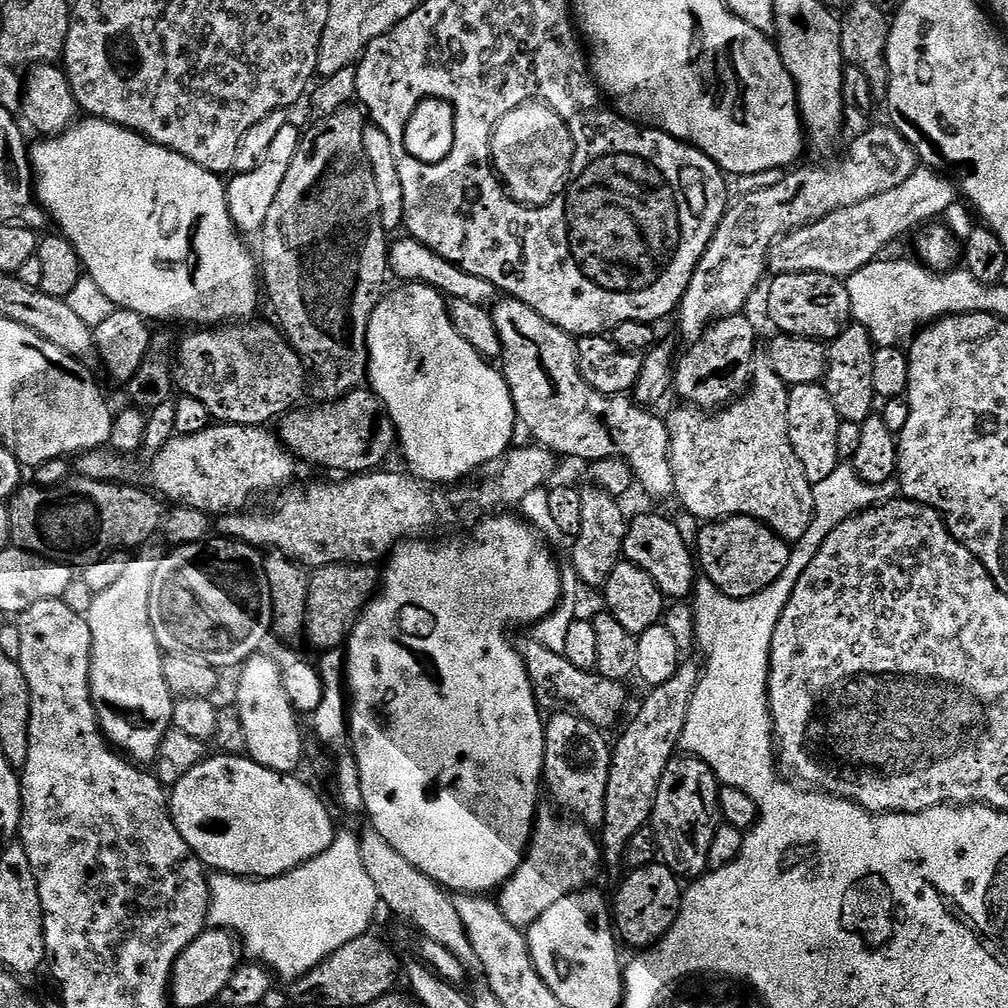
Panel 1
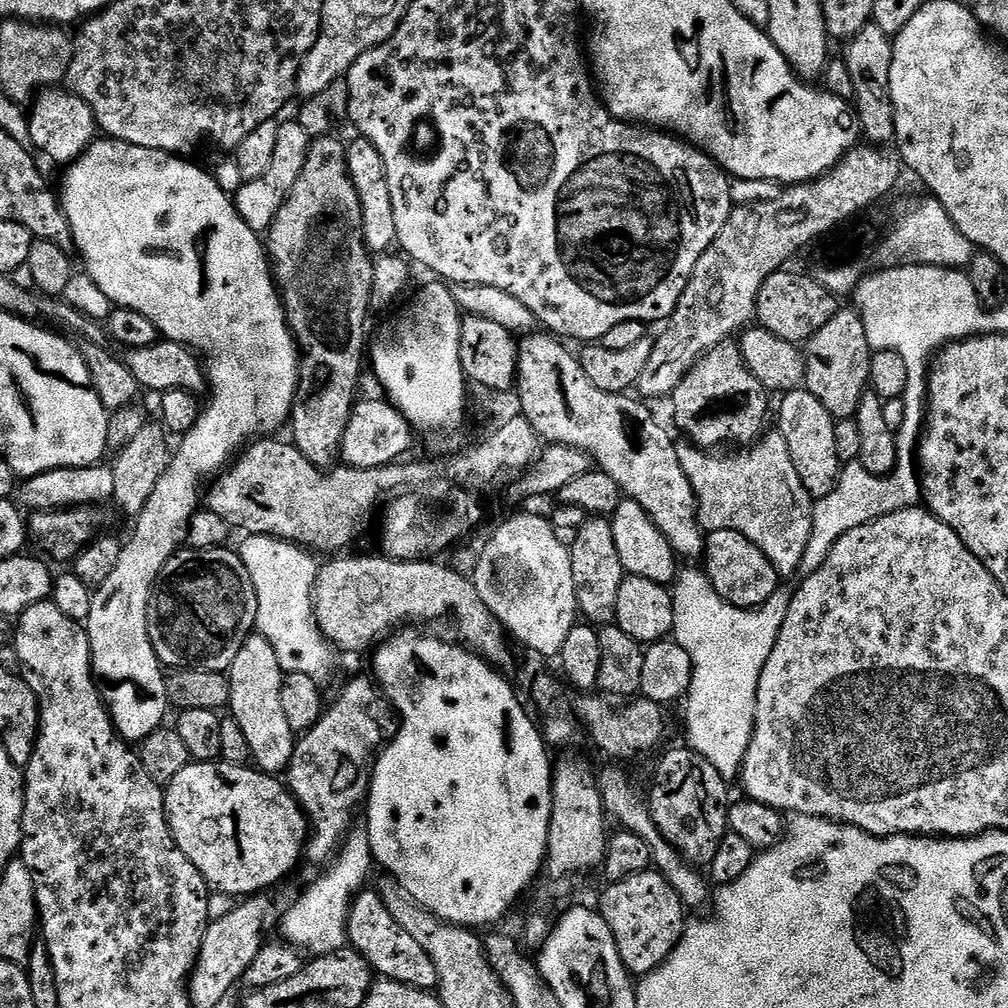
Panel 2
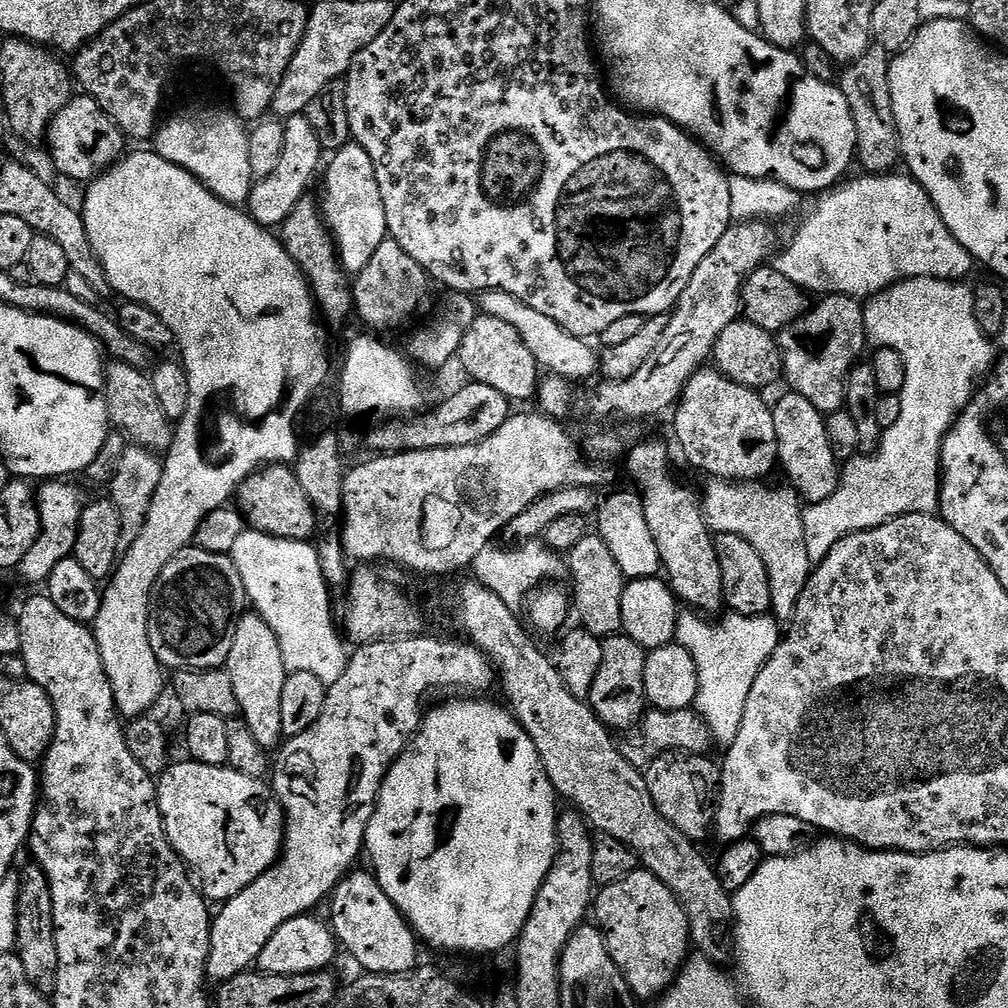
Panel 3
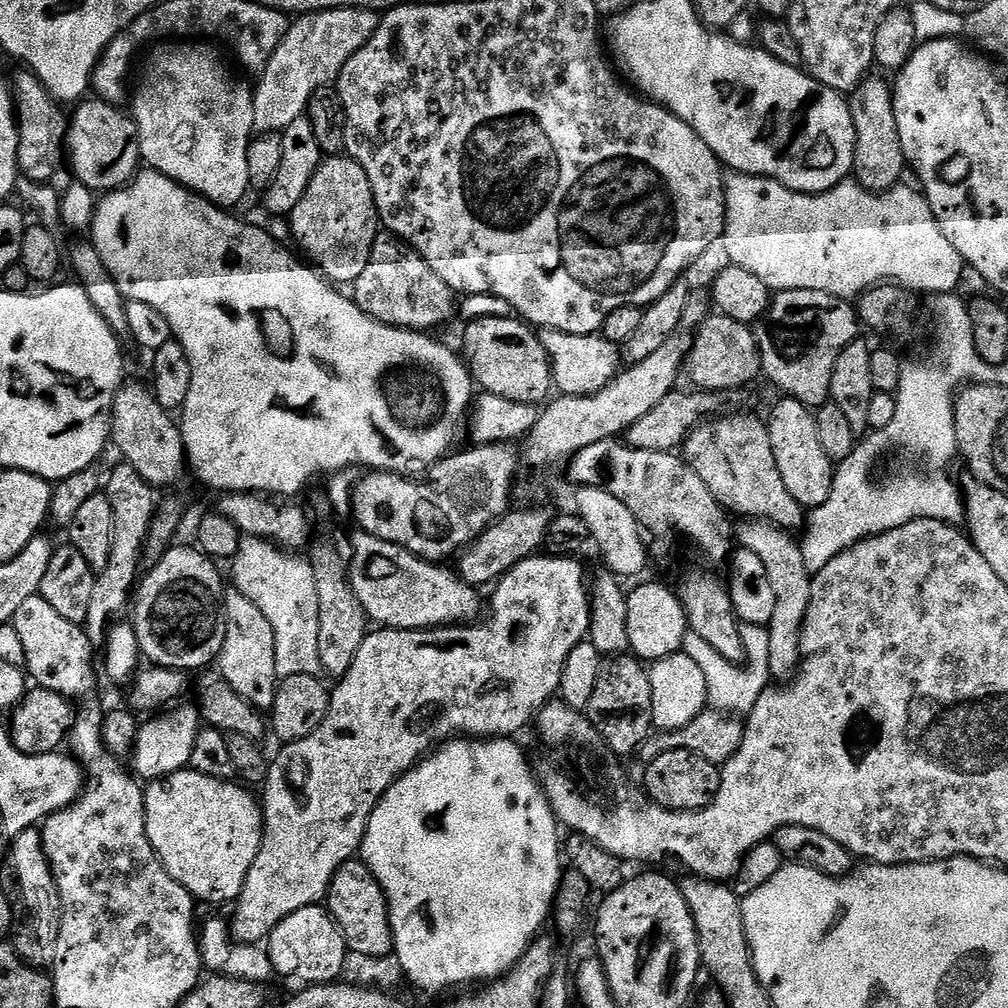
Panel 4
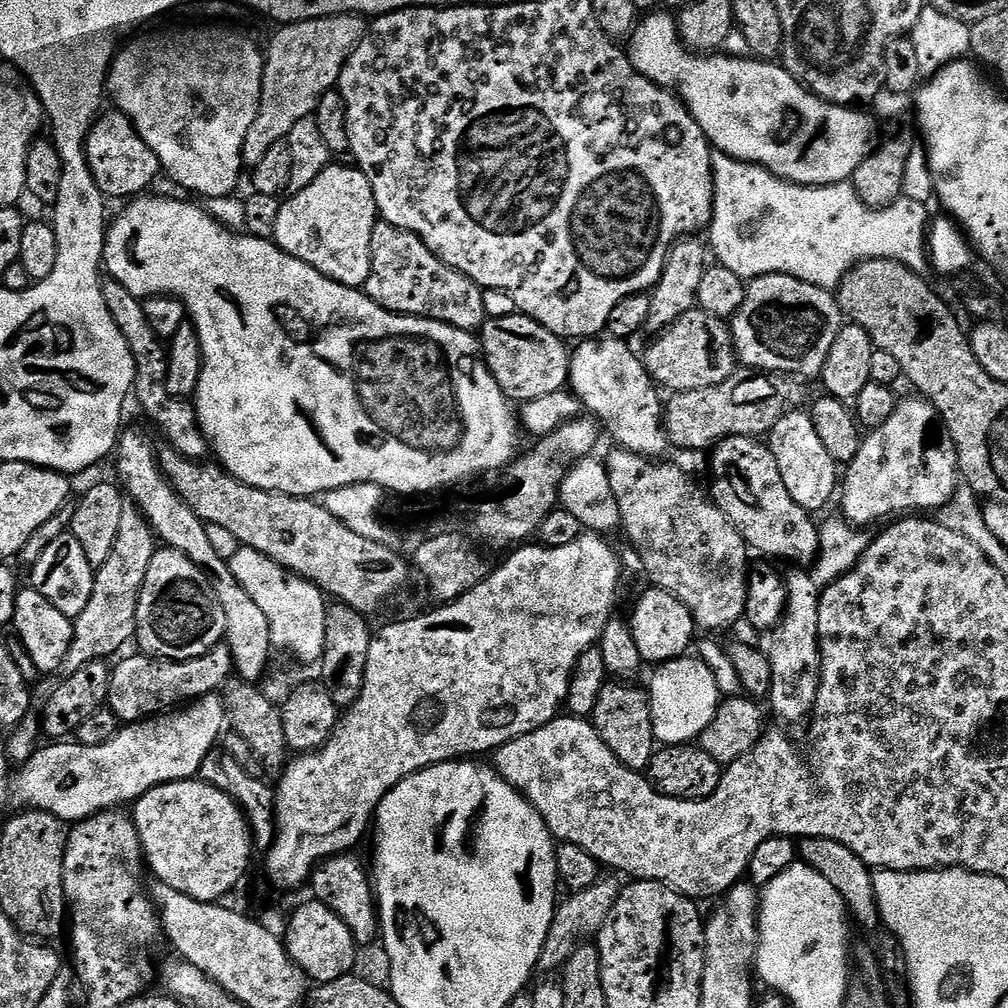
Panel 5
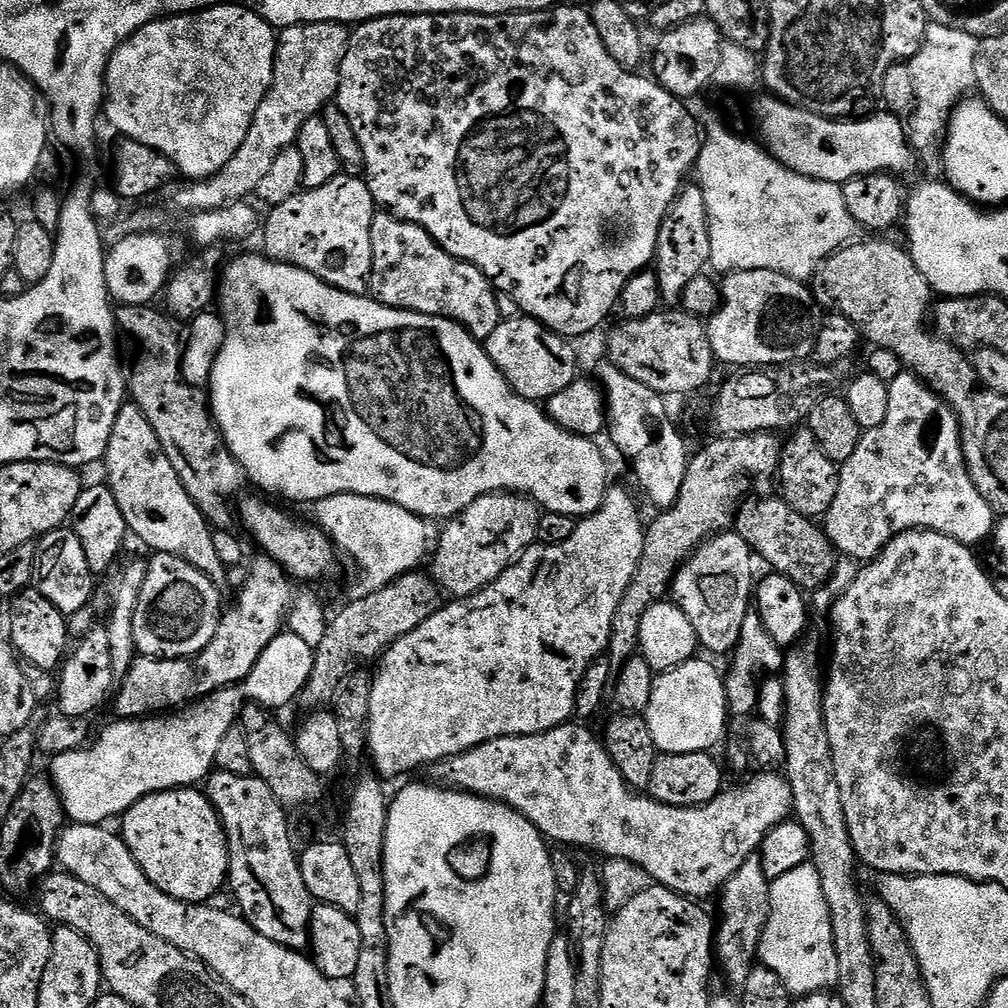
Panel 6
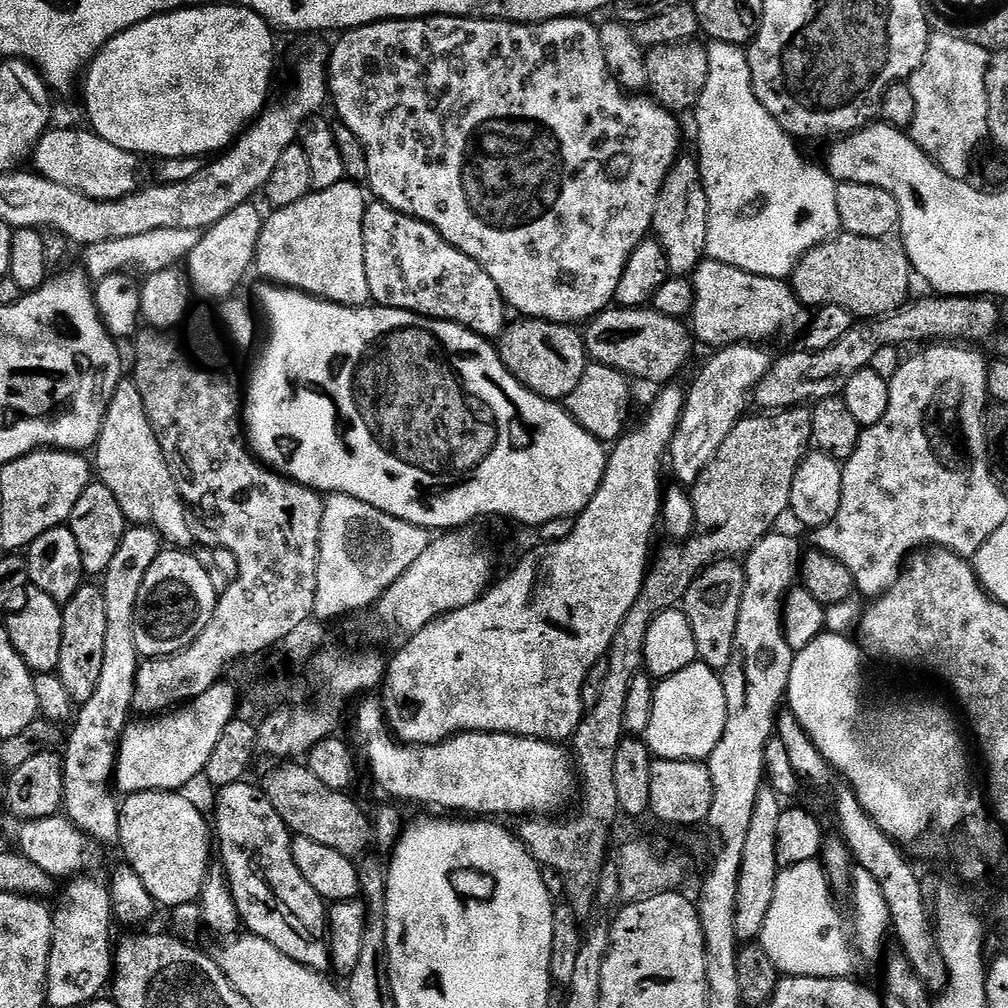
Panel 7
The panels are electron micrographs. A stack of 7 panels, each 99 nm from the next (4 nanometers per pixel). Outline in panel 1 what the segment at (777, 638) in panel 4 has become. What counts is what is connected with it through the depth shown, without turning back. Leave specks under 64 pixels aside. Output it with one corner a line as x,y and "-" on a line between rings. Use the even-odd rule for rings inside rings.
767,366
757,367
752,373
752,379
746,391
739,398
732,401
731,404
712,411
705,411
703,408
693,408
691,406
679,406
673,410
669,416
666,416
668,425
668,434
670,438
670,448
668,457
672,463
672,473
674,474
674,493
675,499
680,499
680,504
692,516
697,516
700,522
711,522
714,520
726,520
729,516
749,516
755,520
761,520
770,530
778,533
782,539
789,542
795,542
806,534
807,527
810,526
812,515
814,514
814,494
812,493
812,484
806,478
806,470
802,462
798,462
798,454
794,454
794,446
790,442
790,426
788,425
788,389
789,385
774,374
774,370

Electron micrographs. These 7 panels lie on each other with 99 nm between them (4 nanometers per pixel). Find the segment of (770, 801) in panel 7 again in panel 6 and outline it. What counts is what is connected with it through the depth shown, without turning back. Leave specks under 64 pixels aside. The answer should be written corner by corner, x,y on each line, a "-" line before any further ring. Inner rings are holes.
753,854
742,862
742,866
738,866
738,870
734,870
734,874
719,893
719,900
720,920
718,916
718,923
714,928
714,960
719,971
720,968
724,971
725,978
736,987
736,990
740,990
743,989
746,978
750,978
750,970
757,963
758,953
762,948
763,928
770,923
771,917
771,883
766,874
762,874
759,855

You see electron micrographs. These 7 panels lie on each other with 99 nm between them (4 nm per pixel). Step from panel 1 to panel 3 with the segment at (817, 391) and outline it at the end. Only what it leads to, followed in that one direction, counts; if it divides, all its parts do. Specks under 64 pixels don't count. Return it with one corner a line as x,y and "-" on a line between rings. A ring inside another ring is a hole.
789,391
787,395
771,405
774,434
778,434
778,464
782,472
784,468
785,474
792,479
789,480
791,487
796,489
801,501
817,504
840,488
842,464
834,458
834,450
830,450
830,438
826,438
824,425
825,413
797,392

